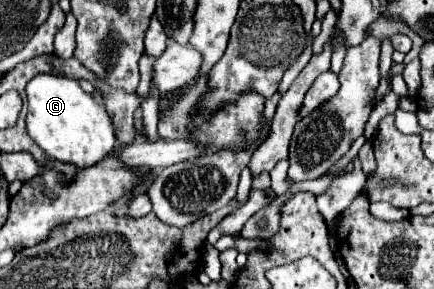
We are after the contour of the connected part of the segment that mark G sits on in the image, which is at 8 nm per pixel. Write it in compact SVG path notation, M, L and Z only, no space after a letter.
M39 74L27 84L27 98L27 132L47 152L49 158L85 170L99 164L115 148L117 138L111 114L91 94L83 92L77 80Z

